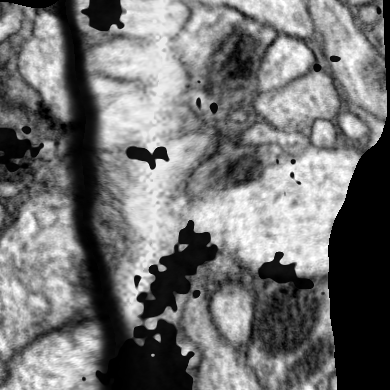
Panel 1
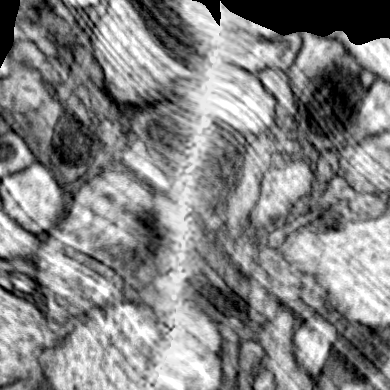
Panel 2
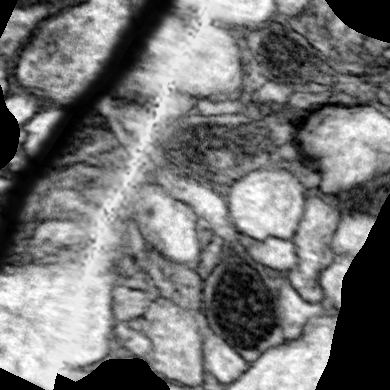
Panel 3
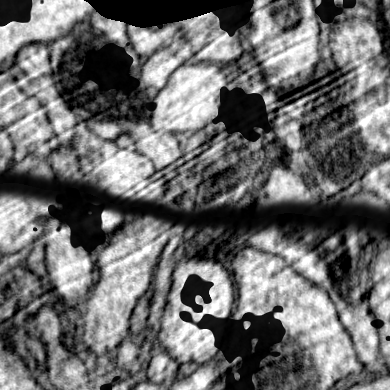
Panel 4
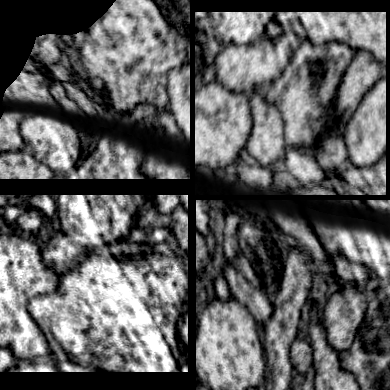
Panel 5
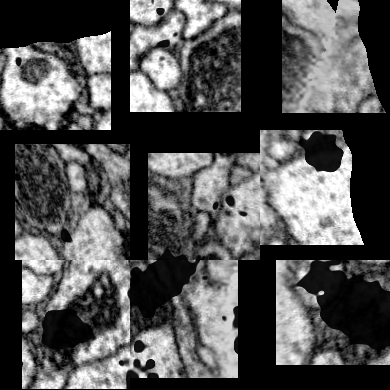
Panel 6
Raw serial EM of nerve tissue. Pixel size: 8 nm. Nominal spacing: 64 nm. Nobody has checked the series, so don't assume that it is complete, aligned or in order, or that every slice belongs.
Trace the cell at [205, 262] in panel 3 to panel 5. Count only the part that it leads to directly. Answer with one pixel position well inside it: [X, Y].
[259, 178]

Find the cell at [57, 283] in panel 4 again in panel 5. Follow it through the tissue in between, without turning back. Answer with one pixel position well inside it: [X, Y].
[346, 309]

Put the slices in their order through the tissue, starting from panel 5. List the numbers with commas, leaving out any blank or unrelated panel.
5, 1, 2, 3, 6, 4

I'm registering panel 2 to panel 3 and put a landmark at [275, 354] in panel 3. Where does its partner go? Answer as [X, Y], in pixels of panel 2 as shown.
[360, 54]

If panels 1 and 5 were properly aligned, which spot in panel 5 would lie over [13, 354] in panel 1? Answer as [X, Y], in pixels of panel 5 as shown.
[70, 265]

